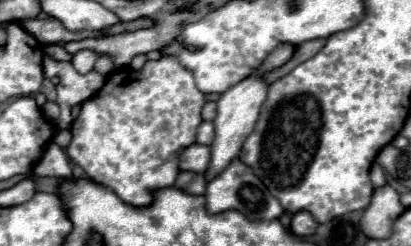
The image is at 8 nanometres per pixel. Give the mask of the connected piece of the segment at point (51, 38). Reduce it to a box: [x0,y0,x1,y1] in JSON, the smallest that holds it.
[20,18,98,44]

